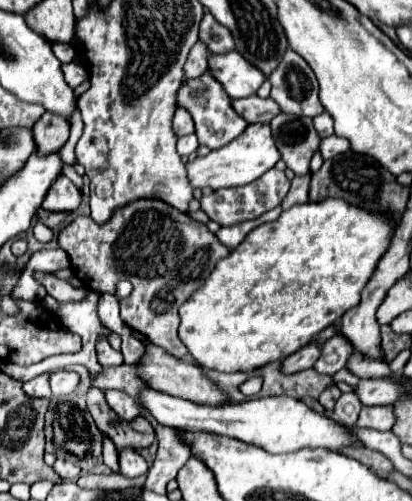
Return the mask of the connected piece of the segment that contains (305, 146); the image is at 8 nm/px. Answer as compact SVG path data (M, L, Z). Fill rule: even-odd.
M280 113L270 121L270 129L280 151L280 159L296 173L310 173L310 157L320 145L320 137L312 127L312 121L304 115Z

